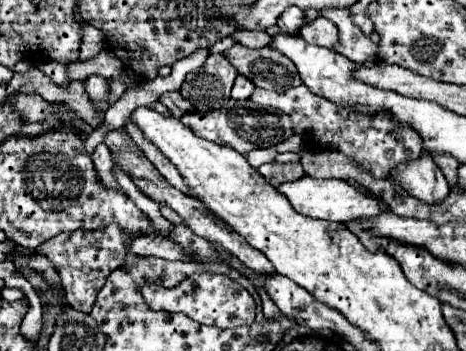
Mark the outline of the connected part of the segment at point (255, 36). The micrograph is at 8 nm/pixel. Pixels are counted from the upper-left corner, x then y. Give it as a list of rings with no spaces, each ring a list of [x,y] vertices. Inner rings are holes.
[[[238,31],[232,37],[238,39],[238,43],[248,45],[248,47],[268,47],[270,45],[270,35],[264,31]]]

